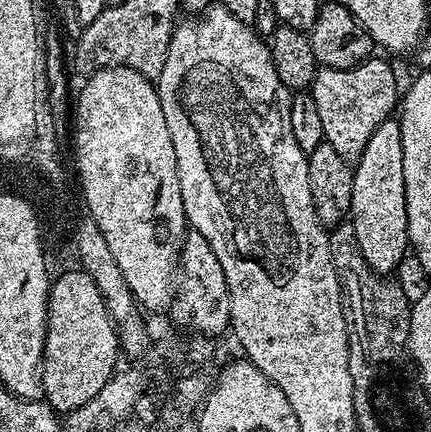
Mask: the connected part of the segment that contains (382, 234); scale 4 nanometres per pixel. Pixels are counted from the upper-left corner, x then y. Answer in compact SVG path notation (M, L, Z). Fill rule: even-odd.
M389 118L374 130L370 142L366 142L366 150L354 162L352 169L354 190L350 198L350 222L354 226L354 234L358 238L358 248L366 258L368 265L381 274L392 274L396 267L410 252L408 243L408 219L406 218L406 186L402 178L402 134L399 119Z

